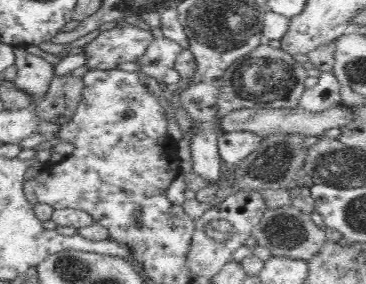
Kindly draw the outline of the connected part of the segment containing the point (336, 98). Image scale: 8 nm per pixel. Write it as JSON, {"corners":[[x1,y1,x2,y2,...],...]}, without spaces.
{"corners":[[333,70,322,72,318,84,304,90,298,103,303,109,320,112,343,105,341,101,341,87]]}

